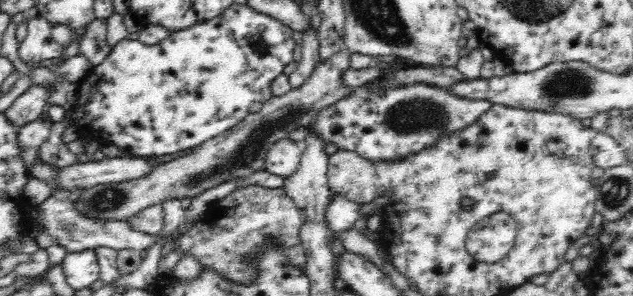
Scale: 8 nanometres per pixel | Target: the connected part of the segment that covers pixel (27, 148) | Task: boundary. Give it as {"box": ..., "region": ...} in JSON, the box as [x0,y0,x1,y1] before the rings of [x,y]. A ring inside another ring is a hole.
{"box":[17,117,52,172],"region":[[[39,117],[27,122],[20,128],[17,144],[21,148],[22,157],[19,159],[24,160],[29,172],[33,169],[35,163],[41,163],[38,157],[38,149],[42,143],[49,139],[52,123]]]}

